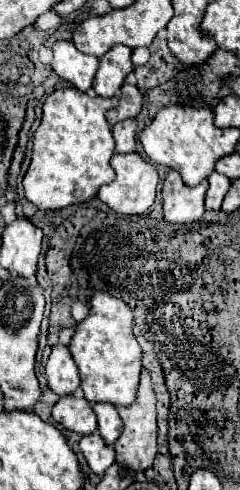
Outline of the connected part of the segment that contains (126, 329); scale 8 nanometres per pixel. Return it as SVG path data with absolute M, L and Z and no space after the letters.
M94 294L90 300L90 314L76 326L76 334L70 342L70 352L80 370L84 396L90 404L108 402L114 406L130 406L136 400L142 350L132 332L132 310L120 298L110 294Z

